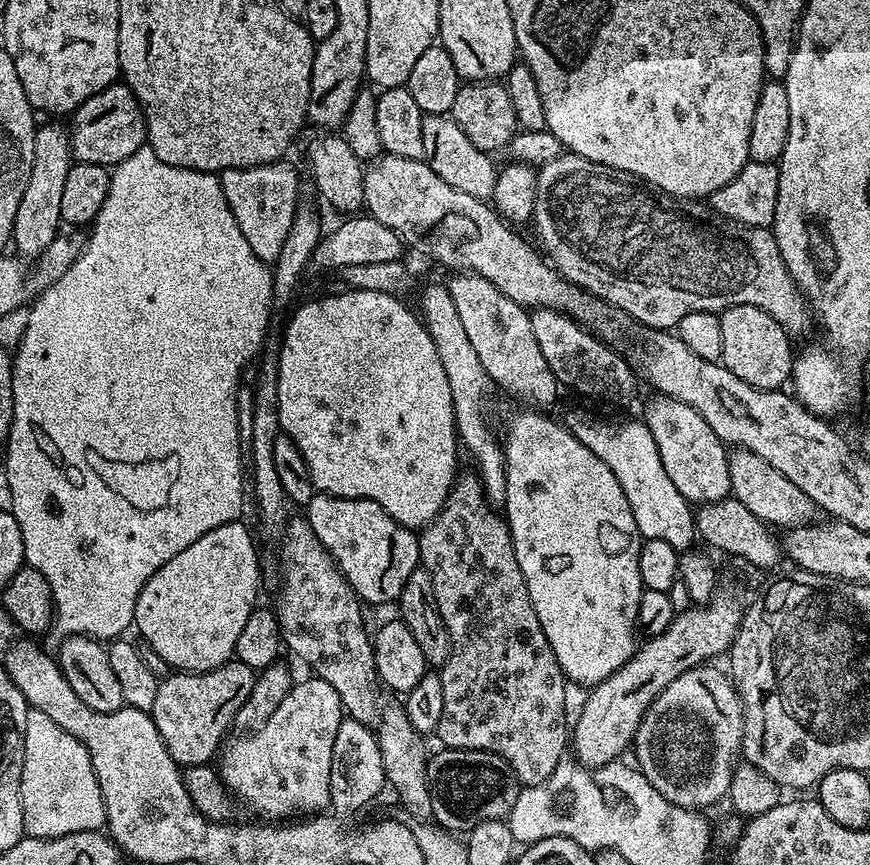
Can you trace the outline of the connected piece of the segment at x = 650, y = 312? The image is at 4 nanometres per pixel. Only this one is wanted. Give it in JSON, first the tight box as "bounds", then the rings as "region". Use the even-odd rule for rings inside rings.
{"bounds":[531,154,810,338],"region":[[[562,154],[550,162],[539,165],[536,173],[536,198],[534,210],[532,211],[531,227],[536,227],[536,236],[540,239],[539,247],[543,255],[554,265],[557,272],[564,279],[583,288],[590,296],[602,300],[614,308],[621,308],[628,316],[633,316],[640,324],[648,328],[659,328],[661,330],[672,330],[686,314],[694,314],[694,310],[706,310],[707,312],[721,313],[732,304],[749,304],[766,310],[775,320],[780,323],[782,330],[789,337],[797,338],[808,328],[808,316],[810,320],[810,309],[808,301],[800,292],[799,286],[794,282],[790,270],[786,270],[786,262],[782,262],[782,254],[778,250],[778,242],[773,238],[771,231],[767,228],[752,228],[749,224],[739,224],[733,220],[727,220],[725,216],[719,216],[712,211],[707,203],[698,200],[678,200],[676,197],[666,194],[636,179],[636,177],[614,170],[610,166],[602,166],[590,162],[581,156]]]}

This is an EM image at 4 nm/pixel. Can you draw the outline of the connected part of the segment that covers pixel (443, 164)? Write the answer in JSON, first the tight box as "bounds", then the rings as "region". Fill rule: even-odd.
{"bounds":[422,115,498,200],"region":[[[451,115],[429,116],[422,118],[422,150],[424,151],[424,163],[442,178],[442,182],[450,182],[454,190],[462,190],[462,194],[474,194],[480,200],[488,200],[496,186],[498,175],[497,165],[492,165],[493,157],[483,152],[454,122]]]}

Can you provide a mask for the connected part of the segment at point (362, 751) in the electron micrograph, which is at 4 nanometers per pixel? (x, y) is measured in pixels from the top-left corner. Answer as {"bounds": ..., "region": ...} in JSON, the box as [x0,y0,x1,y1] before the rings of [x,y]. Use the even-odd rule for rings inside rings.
{"bounds":[329,717,385,818],"region":[[[345,717],[334,736],[331,754],[329,807],[333,815],[345,818],[360,811],[379,794],[385,784],[385,768],[375,731],[352,717]]]}

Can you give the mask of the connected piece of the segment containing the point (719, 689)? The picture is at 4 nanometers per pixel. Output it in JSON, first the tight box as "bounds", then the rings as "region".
{"bounds":[634,666,744,810],"region":[[[712,666],[692,668],[670,682],[670,686],[666,686],[666,690],[662,690],[662,694],[658,694],[646,710],[634,741],[634,764],[646,782],[650,782],[650,786],[666,798],[666,802],[691,810],[708,810],[711,804],[729,795],[732,776],[744,746],[744,706],[736,693],[736,685],[725,673],[723,676],[718,669],[708,667]]]}

